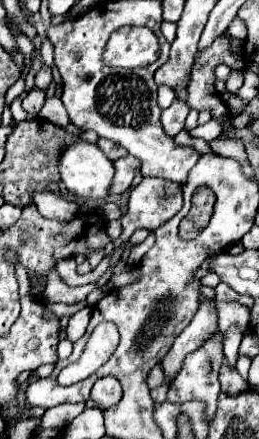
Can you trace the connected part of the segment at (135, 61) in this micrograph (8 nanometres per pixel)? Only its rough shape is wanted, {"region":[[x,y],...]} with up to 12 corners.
{"region":[[119,27],[103,49],[109,67],[145,67],[159,55],[147,27]]}

